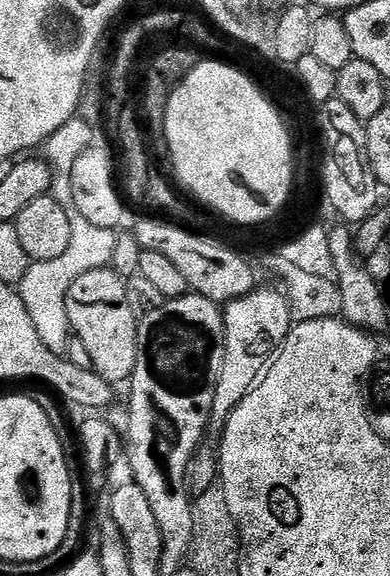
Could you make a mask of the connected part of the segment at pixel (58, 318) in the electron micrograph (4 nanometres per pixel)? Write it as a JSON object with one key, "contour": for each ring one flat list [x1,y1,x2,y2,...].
{"contour":[[76,115,61,127,57,127,57,131,41,149,42,156,53,170,50,196,55,197,57,203,61,203,61,207,65,207,69,215,71,228,69,247,65,247,64,253,57,255,57,259,31,261,24,278,17,286,18,295,25,303,25,311,29,311,29,319,33,319,33,328,37,330,37,335,41,335,41,343,45,343,49,351,60,355,66,354,67,345,73,336,67,310,69,287,73,287,73,283,81,275,94,269,110,266,113,250,117,248,116,230,96,227,95,224,89,223,89,219,85,219,85,215,77,211,77,203,73,203,73,183,71,182,73,163,77,163,81,151,85,151,96,140,90,123,82,121,81,117]]}

